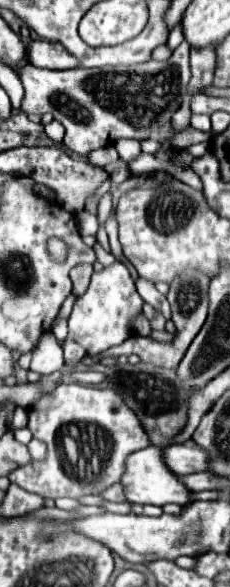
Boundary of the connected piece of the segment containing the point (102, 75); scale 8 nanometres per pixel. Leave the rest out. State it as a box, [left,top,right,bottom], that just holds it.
[19,41,189,155]

